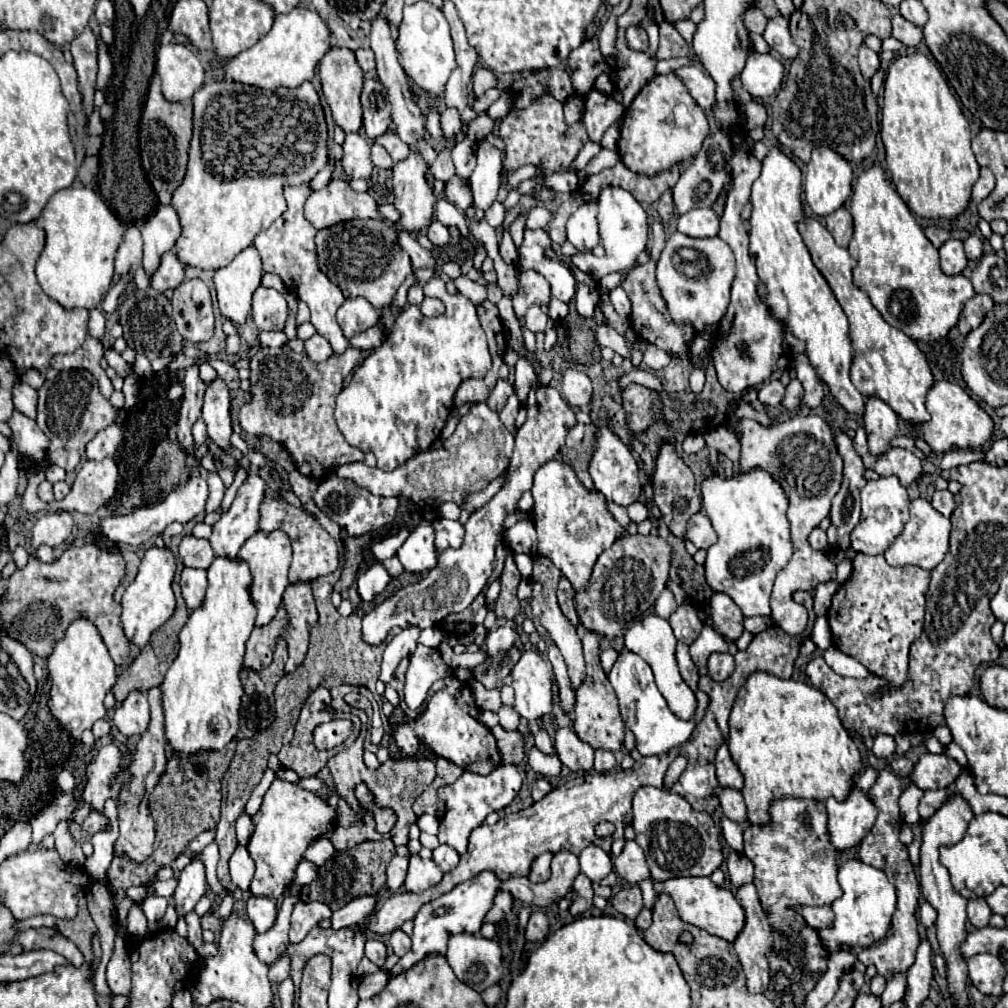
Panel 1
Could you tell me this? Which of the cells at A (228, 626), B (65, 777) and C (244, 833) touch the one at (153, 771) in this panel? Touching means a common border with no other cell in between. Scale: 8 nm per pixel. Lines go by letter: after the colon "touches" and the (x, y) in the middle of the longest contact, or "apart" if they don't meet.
A: touches (164, 720)
B: apart
C: apart

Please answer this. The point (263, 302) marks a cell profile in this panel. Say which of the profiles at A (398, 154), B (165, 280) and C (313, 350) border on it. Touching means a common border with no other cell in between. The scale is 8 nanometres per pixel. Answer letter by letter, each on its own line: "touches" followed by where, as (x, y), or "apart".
A: apart
B: apart
C: apart

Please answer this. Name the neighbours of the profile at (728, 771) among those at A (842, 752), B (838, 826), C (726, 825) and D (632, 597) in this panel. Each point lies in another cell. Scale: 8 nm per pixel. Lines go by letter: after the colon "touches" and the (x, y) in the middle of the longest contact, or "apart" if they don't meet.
A: touches (735, 764)
B: apart
C: apart
D: apart

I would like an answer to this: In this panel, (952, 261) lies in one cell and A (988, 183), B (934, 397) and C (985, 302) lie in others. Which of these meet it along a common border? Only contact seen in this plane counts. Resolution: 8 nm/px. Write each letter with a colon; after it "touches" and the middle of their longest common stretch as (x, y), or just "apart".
A: apart
B: apart
C: apart

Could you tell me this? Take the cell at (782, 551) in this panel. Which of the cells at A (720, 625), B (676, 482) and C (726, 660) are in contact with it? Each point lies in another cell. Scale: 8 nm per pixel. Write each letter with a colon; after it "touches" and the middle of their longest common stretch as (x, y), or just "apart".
A: touches (733, 601)
B: touches (701, 499)
C: apart

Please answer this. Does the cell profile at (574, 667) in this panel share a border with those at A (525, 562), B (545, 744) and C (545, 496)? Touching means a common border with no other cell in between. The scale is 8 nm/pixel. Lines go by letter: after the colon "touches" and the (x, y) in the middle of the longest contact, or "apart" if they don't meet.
A: touches (532, 567)
B: apart
C: touches (551, 563)

